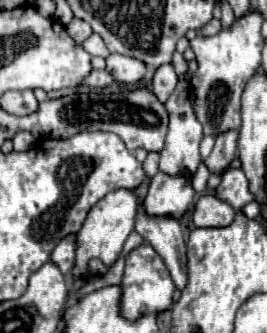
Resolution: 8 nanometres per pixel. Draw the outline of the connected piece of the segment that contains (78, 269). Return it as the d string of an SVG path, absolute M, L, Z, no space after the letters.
M116 189L112 193L108 193L104 199L100 199L88 213L82 229L78 231L78 249L76 249L76 265L72 269L74 277L86 275L88 271L88 261L90 259L100 259L104 265L112 265L118 257L118 253L122 251L122 245L126 241L126 237L132 233L134 229L134 217L136 217L136 209L138 209L138 195L136 189Z

